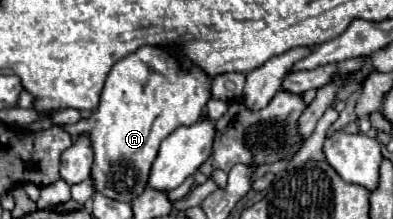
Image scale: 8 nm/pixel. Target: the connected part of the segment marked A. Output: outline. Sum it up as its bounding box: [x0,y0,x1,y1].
[63,45,211,203]

